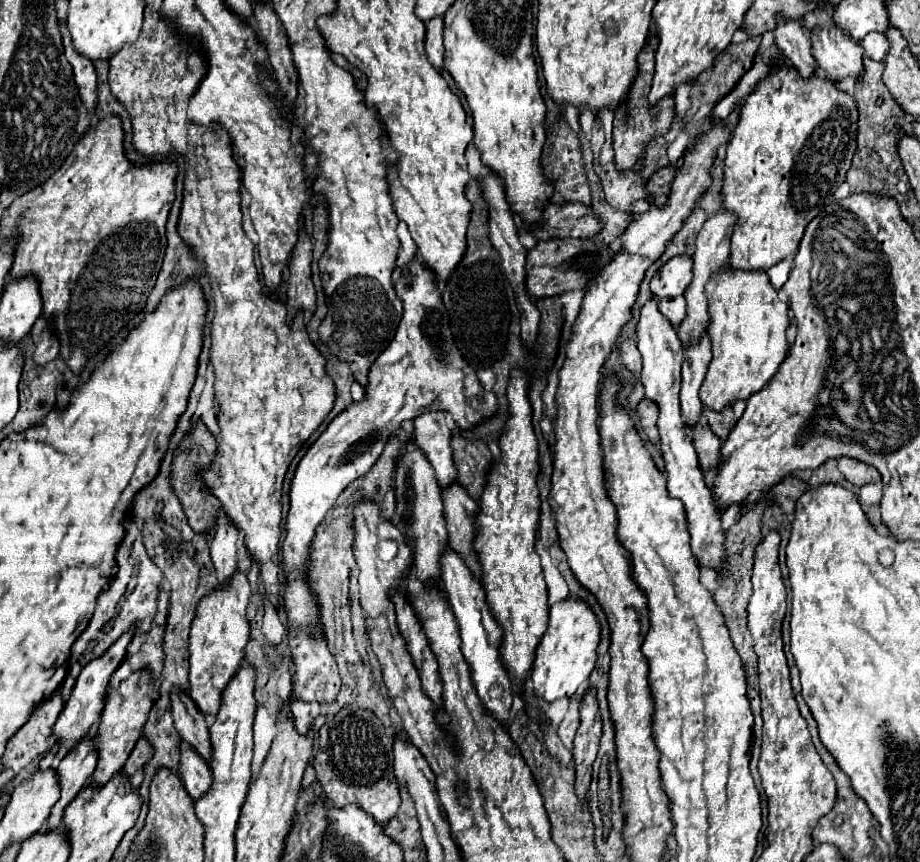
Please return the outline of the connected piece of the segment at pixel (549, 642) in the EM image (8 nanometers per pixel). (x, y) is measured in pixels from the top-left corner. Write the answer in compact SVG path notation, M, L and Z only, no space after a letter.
M567 598L553 604L549 610L549 628L539 642L533 660L531 682L535 694L545 702L553 702L557 698L571 698L579 690L579 686L589 680L589 674L595 668L597 644L599 622L583 600Z

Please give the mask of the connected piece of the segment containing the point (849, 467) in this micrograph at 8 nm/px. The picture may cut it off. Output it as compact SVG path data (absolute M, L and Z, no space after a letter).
M839 458L837 460L837 468L845 476L845 480L849 480L851 484L855 484L857 488L861 488L865 484L881 482L881 474L875 468L871 468L865 462L853 460L853 458Z

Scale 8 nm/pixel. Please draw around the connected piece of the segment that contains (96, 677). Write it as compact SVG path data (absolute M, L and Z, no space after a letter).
M133 630L125 632L115 644L111 644L107 648L107 652L101 656L101 658L95 658L91 660L79 674L77 678L77 684L65 704L65 710L61 712L57 724L53 726L53 734L57 736L57 744L59 746L67 746L67 748L73 748L77 744L79 738L83 738L97 722L99 722L99 716L101 716L101 710L105 706L105 700L107 700L107 688L109 688L109 680L113 676L113 672L119 668L119 664L123 662L125 654L127 654L127 646L133 638Z

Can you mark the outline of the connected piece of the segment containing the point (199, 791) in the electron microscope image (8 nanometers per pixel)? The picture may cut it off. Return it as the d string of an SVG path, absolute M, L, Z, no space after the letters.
M181 742L179 774L181 774L181 780L183 780L185 790L189 792L189 796L193 800L199 800L205 792L209 792L209 788L211 788L211 768L185 742Z

